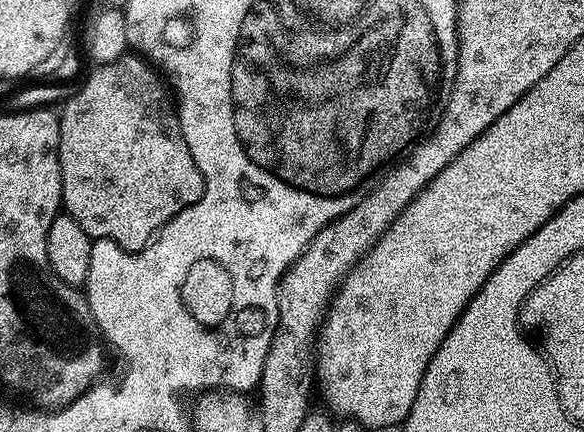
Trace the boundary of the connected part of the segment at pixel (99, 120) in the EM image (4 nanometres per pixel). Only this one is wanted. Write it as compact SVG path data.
M125 56L114 60L105 66L96 66L93 74L84 82L81 90L77 89L59 111L60 116L60 171L62 172L62 206L70 217L82 224L84 231L93 240L105 238L121 246L123 250L133 252L143 250L149 242L155 239L161 228L178 212L190 208L204 194L204 177L194 160L190 156L188 136L185 127L180 125L180 116L174 105L173 95L166 85L165 79L143 57Z

